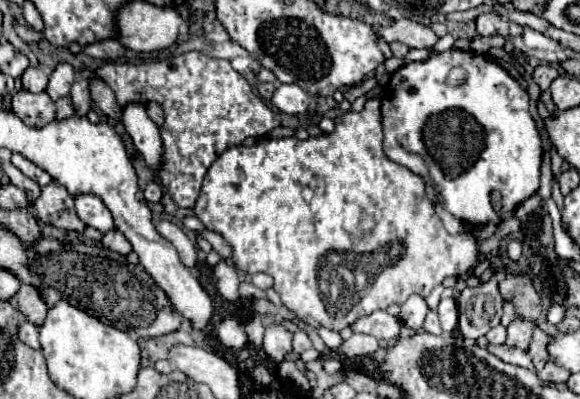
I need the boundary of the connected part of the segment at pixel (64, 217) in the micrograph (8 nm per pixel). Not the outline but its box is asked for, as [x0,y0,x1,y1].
[37,184,85,232]

